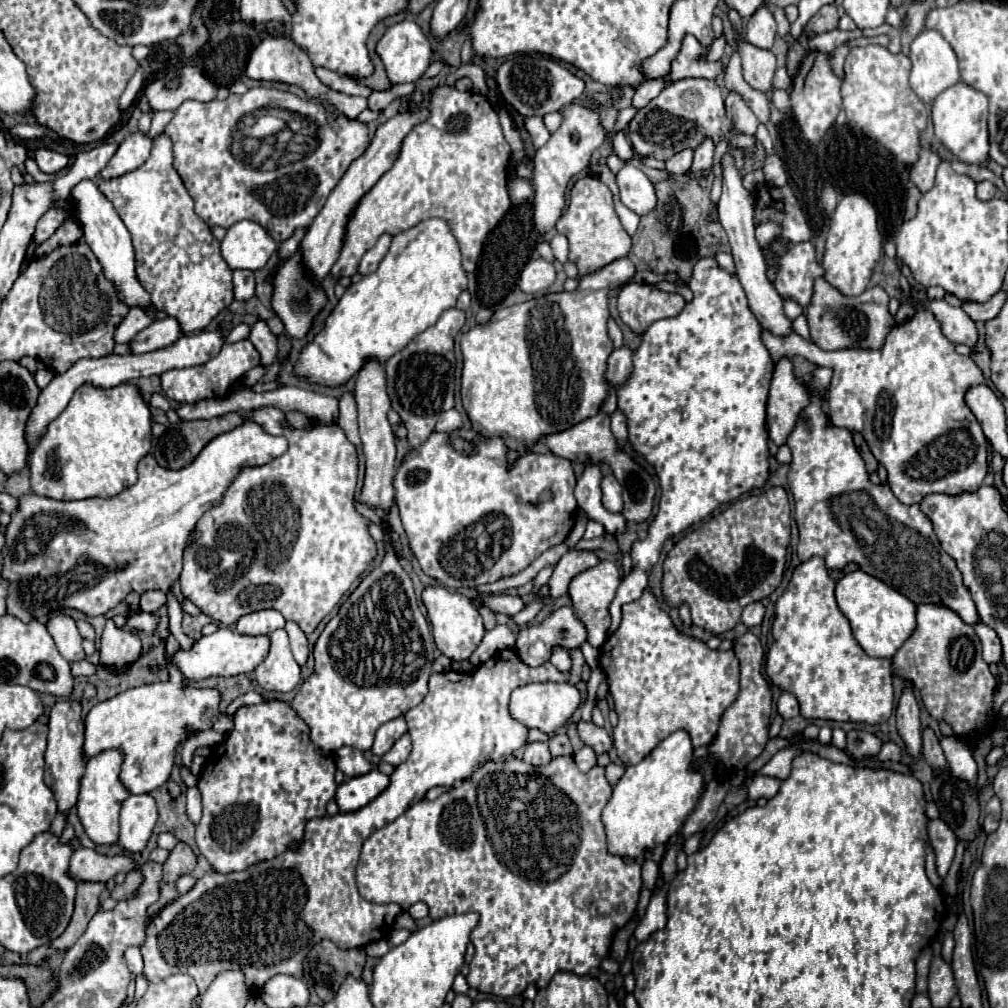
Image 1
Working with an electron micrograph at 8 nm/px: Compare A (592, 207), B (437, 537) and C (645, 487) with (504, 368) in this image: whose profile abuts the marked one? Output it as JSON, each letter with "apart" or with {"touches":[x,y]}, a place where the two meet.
{"A":{"touches":[603,266]},"B":{"touches":[504,444]},"C":{"touches":[571,426]}}

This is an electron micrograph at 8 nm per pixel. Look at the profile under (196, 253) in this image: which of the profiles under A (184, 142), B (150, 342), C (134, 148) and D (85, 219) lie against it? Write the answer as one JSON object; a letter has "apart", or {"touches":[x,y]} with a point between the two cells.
{"A":{"touches":[184,183]},"B":{"touches":[177,321]},"C":{"touches":[135,168]},"D":{"touches":[130,238]}}

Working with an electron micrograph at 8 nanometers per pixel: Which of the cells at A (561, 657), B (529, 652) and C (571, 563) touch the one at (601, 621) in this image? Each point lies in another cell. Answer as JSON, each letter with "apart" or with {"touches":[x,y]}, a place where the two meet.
{"A":"apart","B":{"touches":[581,621]},"C":{"touches":[577,574]}}

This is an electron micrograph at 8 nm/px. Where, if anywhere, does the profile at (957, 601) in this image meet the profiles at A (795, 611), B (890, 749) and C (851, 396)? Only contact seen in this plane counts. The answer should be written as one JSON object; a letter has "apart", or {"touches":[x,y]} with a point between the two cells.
{"A":{"touches":[817,556]},"B":"apart","C":{"touches":[898,498]}}

